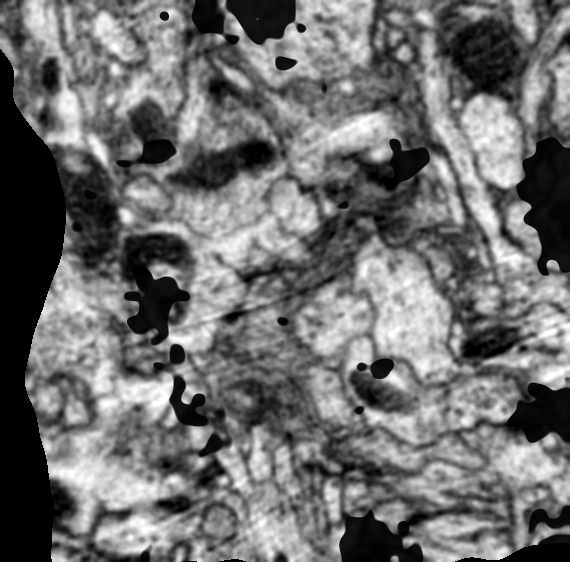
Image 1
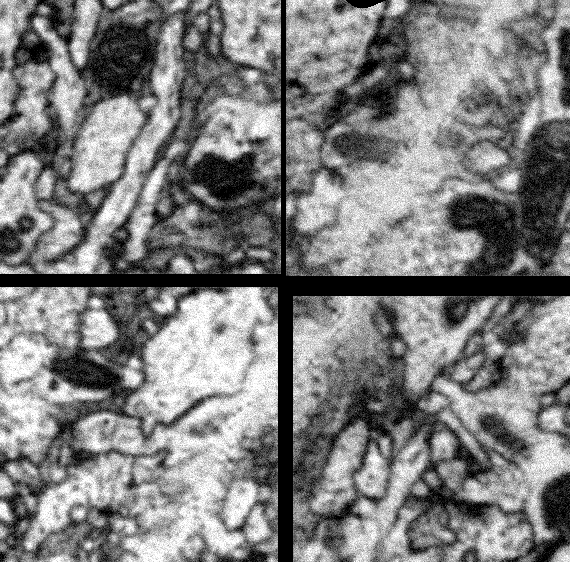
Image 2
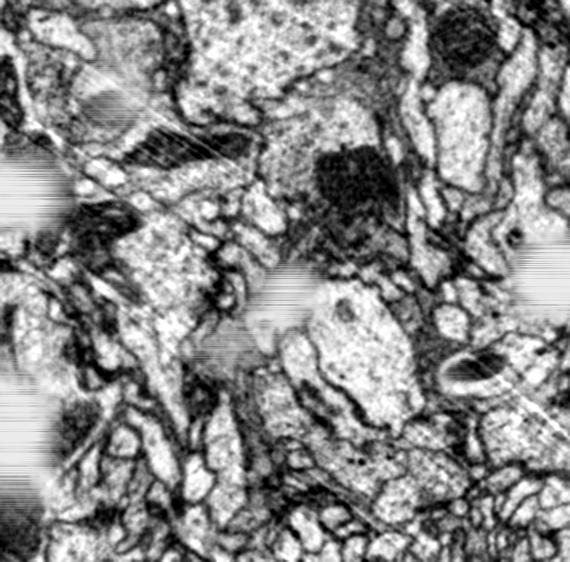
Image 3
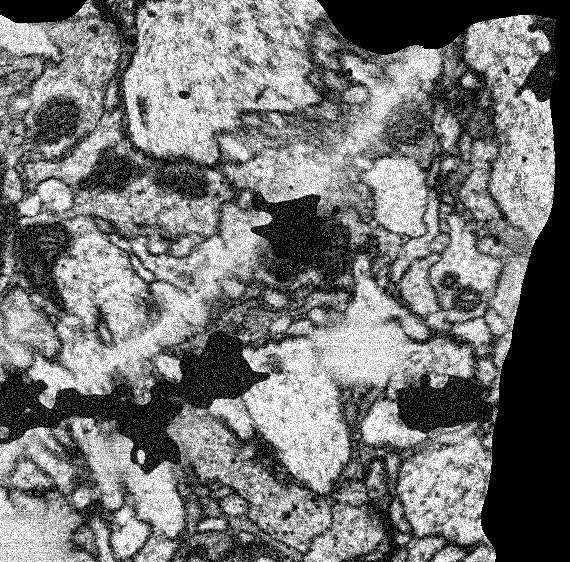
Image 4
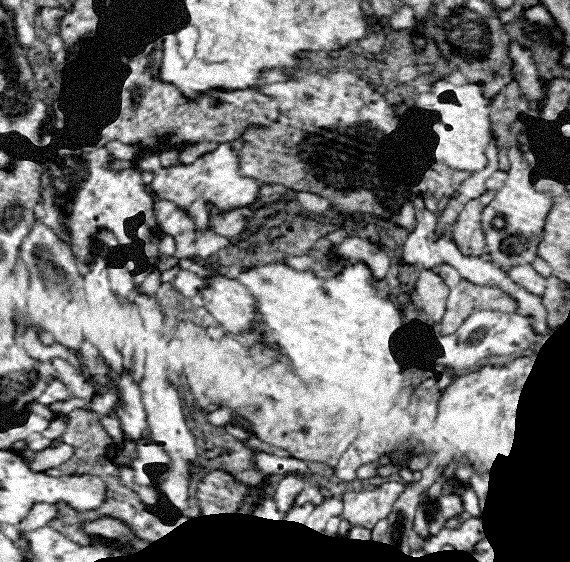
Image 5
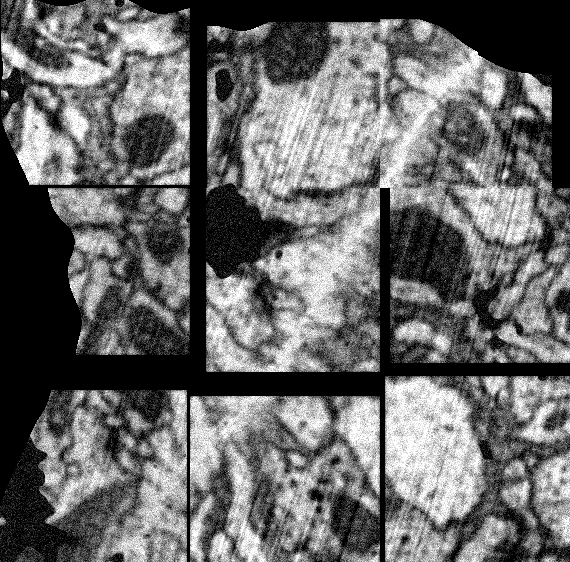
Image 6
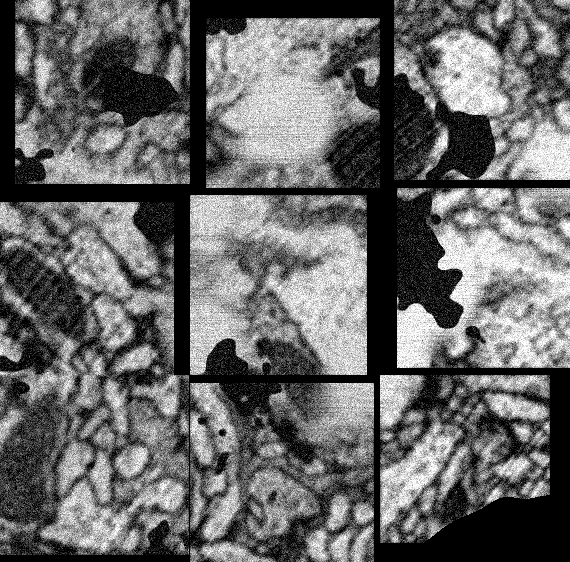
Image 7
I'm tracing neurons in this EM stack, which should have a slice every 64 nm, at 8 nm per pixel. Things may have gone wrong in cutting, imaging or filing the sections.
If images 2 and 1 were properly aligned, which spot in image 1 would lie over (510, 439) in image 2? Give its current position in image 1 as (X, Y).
(117, 433)

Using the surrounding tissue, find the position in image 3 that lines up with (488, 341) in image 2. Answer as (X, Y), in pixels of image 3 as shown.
(93, 316)

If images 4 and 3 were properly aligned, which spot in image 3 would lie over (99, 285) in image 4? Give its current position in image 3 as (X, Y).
(162, 263)

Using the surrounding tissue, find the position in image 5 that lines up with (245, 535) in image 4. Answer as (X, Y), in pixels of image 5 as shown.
(263, 456)

